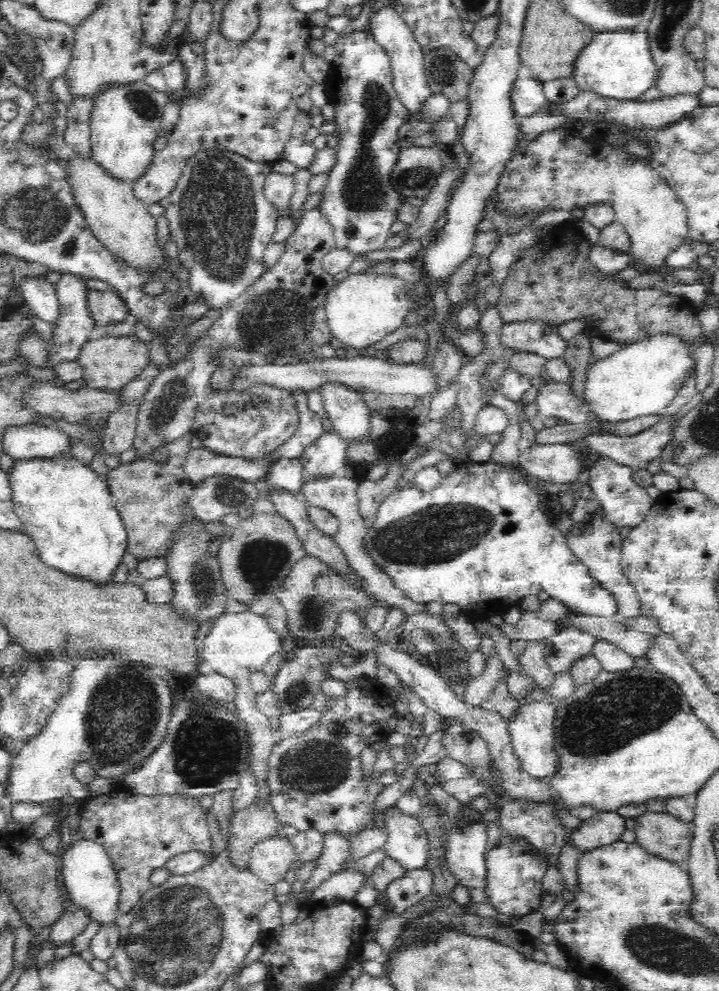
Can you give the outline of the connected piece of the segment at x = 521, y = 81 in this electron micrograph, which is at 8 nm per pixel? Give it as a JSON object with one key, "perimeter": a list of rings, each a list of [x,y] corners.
{"perimeter":[[[520,75],[514,80],[510,87],[509,99],[511,111],[517,119],[538,113],[546,101],[542,83],[527,75]]]}

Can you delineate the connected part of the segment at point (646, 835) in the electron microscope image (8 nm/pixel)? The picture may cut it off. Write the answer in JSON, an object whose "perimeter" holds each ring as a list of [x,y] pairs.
{"perimeter":[[[646,811],[634,817],[634,842],[646,852],[677,864],[686,864],[690,850],[691,823],[680,821],[667,812]]]}

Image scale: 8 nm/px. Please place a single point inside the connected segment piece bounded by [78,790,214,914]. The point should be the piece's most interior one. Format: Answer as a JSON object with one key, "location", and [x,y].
{"location":[140,833]}

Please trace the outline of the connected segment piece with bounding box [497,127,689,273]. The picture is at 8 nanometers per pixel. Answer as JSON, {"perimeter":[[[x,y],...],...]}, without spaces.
{"perimeter":[[[558,127],[546,130],[538,138],[523,148],[518,141],[518,150],[514,159],[508,164],[500,184],[497,196],[500,201],[514,209],[522,216],[529,212],[543,213],[550,209],[570,211],[575,207],[585,209],[596,202],[610,202],[615,210],[615,221],[623,226],[629,240],[627,255],[631,258],[630,266],[638,273],[655,272],[660,268],[669,254],[682,246],[688,240],[687,214],[684,205],[672,192],[672,189],[656,176],[648,167],[646,161],[637,157],[632,164],[627,162],[630,154],[621,148],[614,148],[607,143],[584,142],[582,134],[573,134],[570,130]]]}

